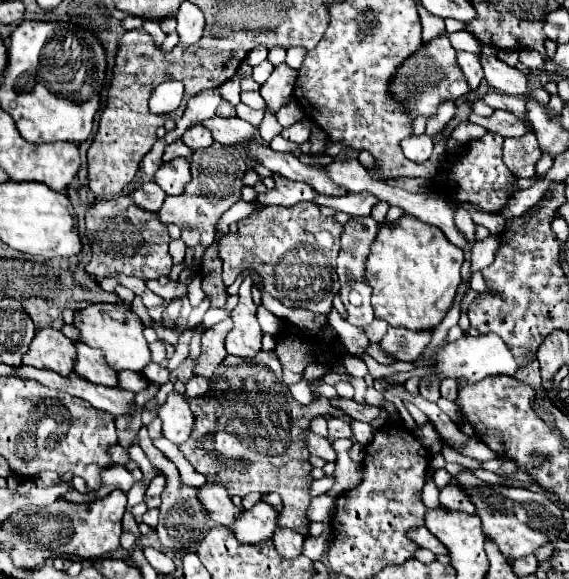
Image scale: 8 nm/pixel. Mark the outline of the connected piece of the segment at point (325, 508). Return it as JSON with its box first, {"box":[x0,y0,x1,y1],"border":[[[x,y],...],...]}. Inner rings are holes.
{"box":[307,492,337,522],"border":[[[329,492],[315,496],[315,498],[311,500],[307,518],[309,518],[311,522],[313,522],[313,520],[331,522],[331,518],[333,518],[333,504],[335,504],[335,502],[337,502],[337,496],[331,496]]]}

